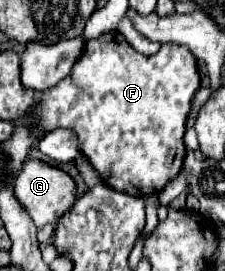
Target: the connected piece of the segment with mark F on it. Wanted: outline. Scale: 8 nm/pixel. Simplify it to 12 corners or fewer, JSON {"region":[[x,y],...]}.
{"region":[[85,44],[31,106],[73,130],[107,186],[161,192],[183,168],[187,46]]}

